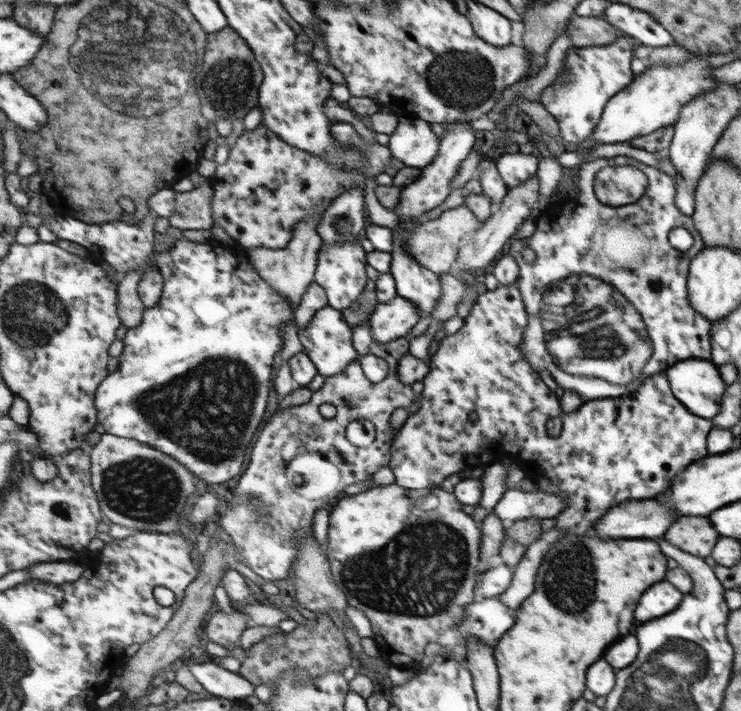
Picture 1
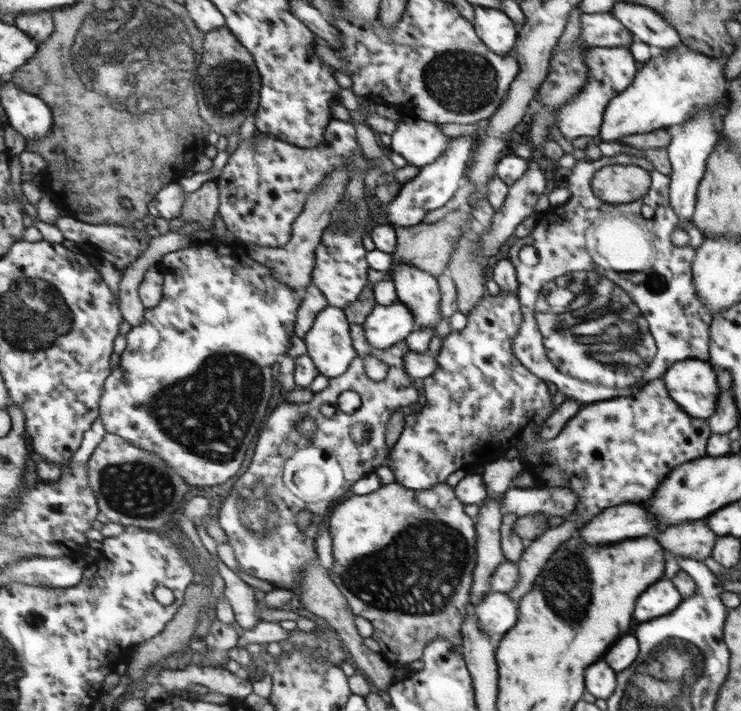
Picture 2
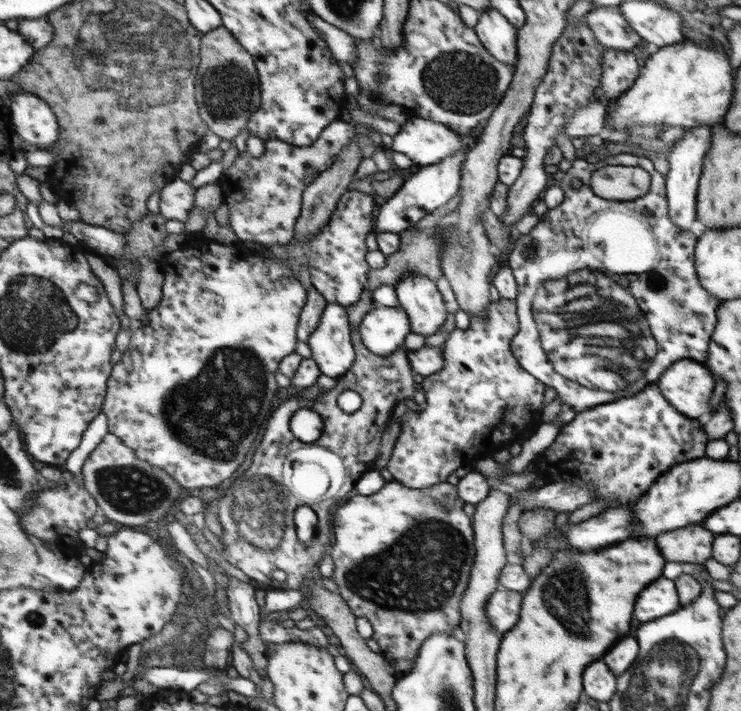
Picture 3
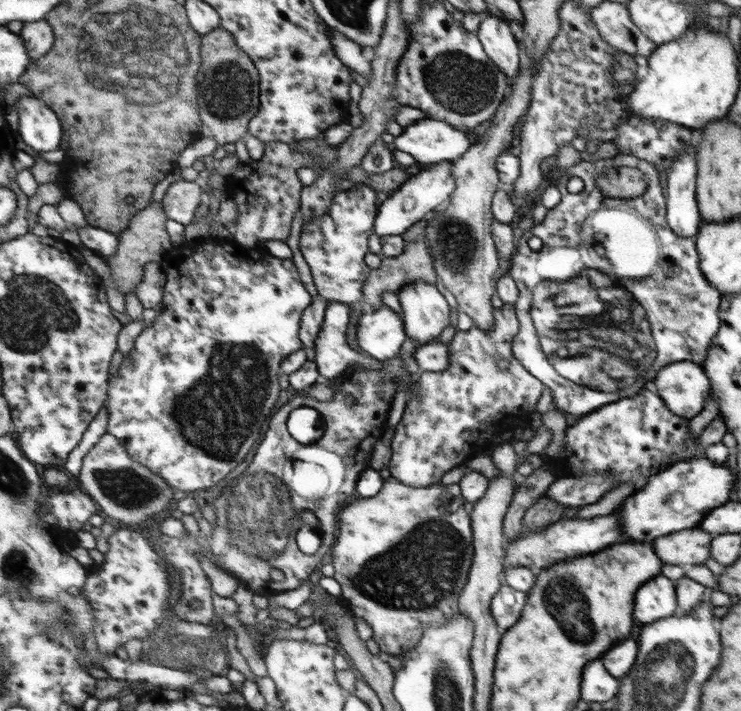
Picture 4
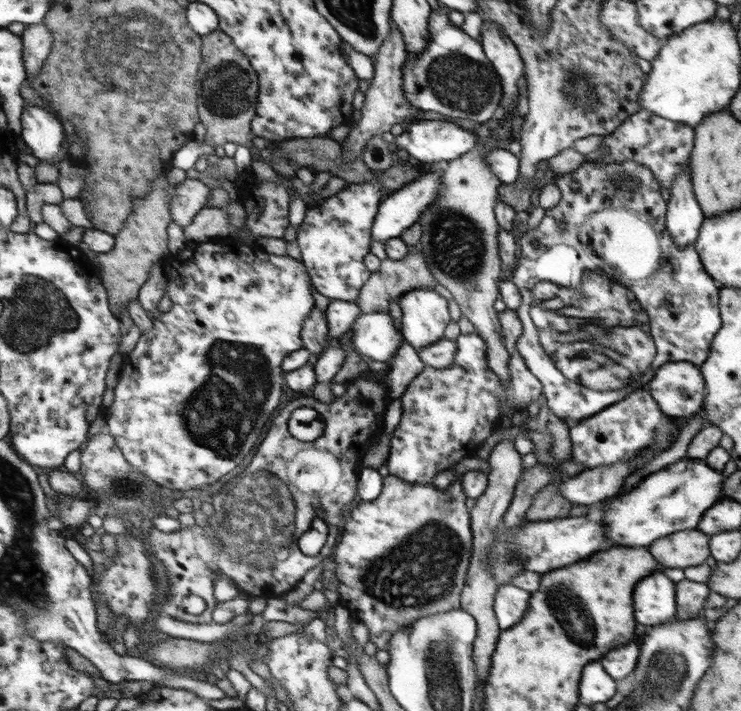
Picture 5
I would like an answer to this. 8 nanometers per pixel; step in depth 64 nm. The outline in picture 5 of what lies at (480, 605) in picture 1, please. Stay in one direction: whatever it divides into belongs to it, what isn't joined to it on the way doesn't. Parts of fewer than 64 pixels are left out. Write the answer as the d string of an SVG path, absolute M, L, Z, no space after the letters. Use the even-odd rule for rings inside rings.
M505 585L496 592L493 609L501 630L508 630L518 624L528 610L528 600L532 593L517 588L514 585Z

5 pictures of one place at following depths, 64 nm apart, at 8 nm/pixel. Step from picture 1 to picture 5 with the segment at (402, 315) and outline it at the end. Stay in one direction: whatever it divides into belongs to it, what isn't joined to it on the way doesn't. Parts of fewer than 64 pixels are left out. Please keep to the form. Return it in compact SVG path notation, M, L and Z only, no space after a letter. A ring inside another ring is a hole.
M362 313L351 329L354 350L378 362L388 362L397 354L400 341L405 342L404 334L388 313Z

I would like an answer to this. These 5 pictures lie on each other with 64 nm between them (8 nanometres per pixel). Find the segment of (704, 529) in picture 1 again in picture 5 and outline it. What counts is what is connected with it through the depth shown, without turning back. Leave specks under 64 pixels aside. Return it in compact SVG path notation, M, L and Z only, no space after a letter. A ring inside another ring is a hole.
M698 530L676 532L674 536L666 536L666 540L658 540L658 544L650 546L650 552L654 552L654 556L658 556L658 564L666 568L702 564L710 556L708 536Z

